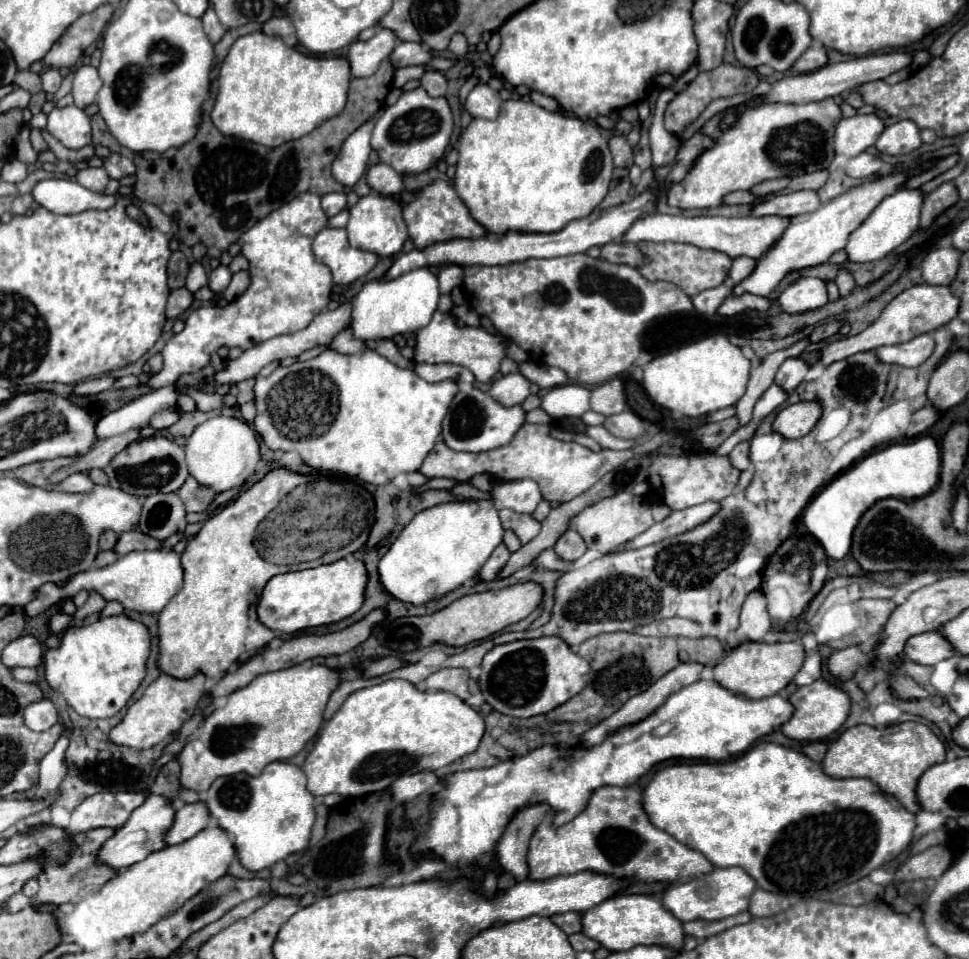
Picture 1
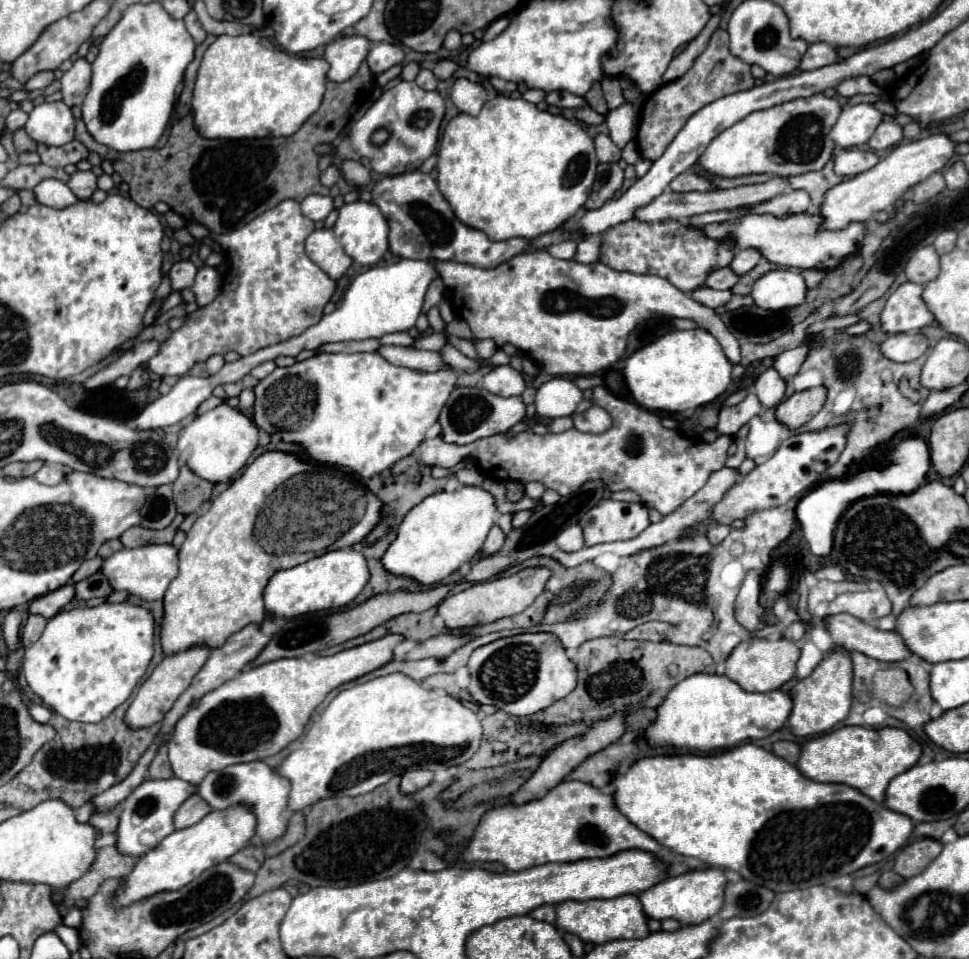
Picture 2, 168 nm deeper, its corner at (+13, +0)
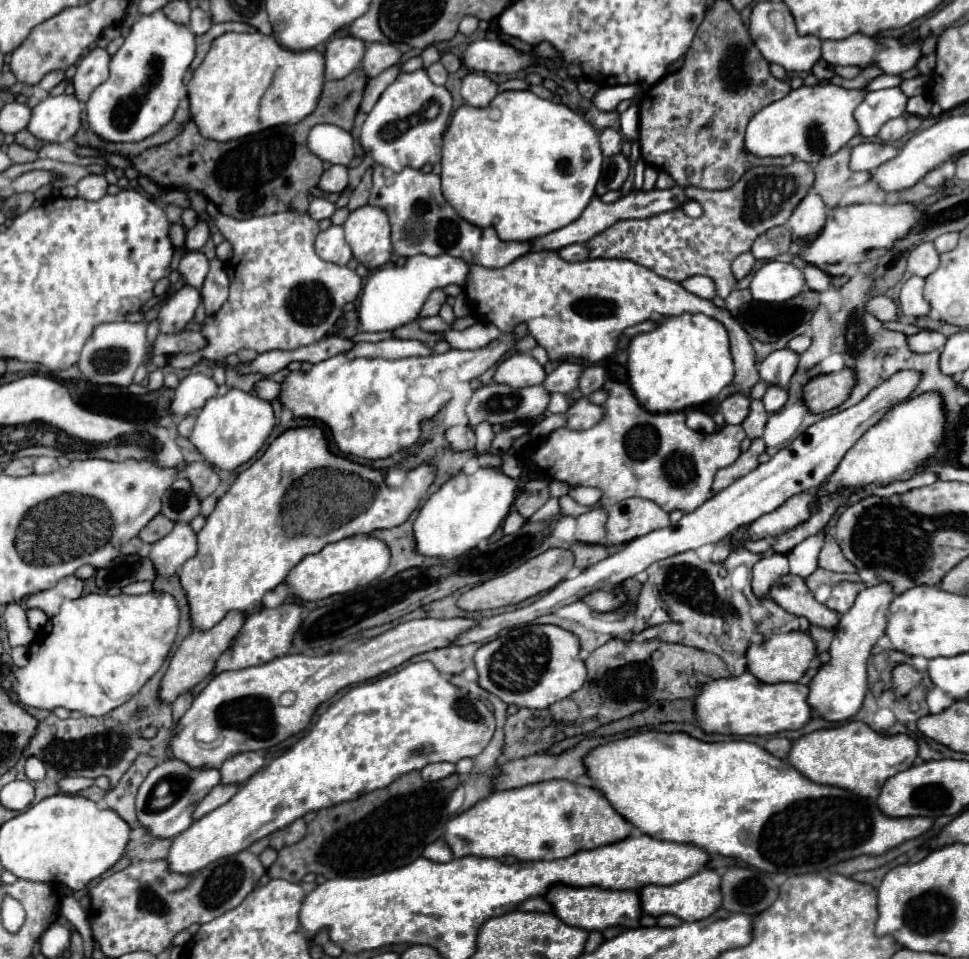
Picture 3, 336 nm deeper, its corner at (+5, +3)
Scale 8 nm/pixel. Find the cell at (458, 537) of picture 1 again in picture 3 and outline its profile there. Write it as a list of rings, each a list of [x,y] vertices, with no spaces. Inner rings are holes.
[[[481,467],[473,475],[457,473],[423,503],[413,525],[417,551],[441,559],[453,559],[471,551],[481,539],[487,539],[497,531],[511,511],[515,493],[517,481],[495,467]]]

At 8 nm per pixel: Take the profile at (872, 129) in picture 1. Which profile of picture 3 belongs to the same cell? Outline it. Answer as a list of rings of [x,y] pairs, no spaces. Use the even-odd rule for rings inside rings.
[[[899,87],[869,91],[863,103],[855,109],[859,133],[863,137],[875,137],[885,121],[905,115],[907,101],[909,97]]]

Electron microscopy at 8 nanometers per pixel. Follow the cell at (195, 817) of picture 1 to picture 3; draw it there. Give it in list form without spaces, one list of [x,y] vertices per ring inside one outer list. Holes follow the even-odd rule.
[[[231,783],[231,785],[217,785],[217,787],[197,805],[197,809],[195,809],[195,813],[193,813],[193,819],[197,821],[197,819],[201,819],[203,815],[207,815],[209,811],[213,811],[213,809],[217,809],[219,805],[227,803],[227,801],[237,793],[237,789],[239,789],[237,783]]]

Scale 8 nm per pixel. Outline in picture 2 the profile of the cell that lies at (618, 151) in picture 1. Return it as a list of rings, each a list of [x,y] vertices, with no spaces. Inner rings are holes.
[[[605,134],[595,136],[595,148],[597,148],[599,162],[619,162],[619,158],[621,158],[621,150]]]

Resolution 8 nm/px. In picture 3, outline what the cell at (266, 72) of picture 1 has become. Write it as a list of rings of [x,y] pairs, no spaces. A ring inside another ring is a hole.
[[[225,33],[211,43],[203,63],[193,71],[187,83],[189,111],[199,133],[213,141],[231,141],[259,133],[275,125],[291,125],[305,119],[317,105],[323,89],[323,55],[315,49],[289,51],[275,37],[257,33]]]

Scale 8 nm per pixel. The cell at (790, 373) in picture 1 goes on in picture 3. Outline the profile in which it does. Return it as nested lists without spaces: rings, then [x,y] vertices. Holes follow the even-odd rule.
[[[771,385],[763,397],[763,403],[765,403],[765,409],[767,413],[775,413],[779,411],[785,403],[787,403],[787,391],[783,387],[777,387],[777,385]]]

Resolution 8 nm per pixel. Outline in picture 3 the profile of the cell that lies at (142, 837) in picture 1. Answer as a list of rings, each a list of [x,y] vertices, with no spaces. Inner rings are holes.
[[[167,757],[141,783],[137,793],[137,817],[141,825],[145,825],[155,837],[163,837],[163,839],[175,837],[191,827],[193,823],[191,811],[195,811],[199,801],[219,783],[221,783],[219,769],[201,767],[199,771],[195,771],[193,767],[187,767],[187,763],[175,757]]]

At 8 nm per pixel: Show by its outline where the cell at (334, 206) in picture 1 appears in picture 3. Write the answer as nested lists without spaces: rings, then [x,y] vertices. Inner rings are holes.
[[[315,197],[309,205],[309,215],[315,219],[315,221],[321,221],[321,219],[329,219],[333,213],[335,213],[335,203],[327,201],[325,197]]]

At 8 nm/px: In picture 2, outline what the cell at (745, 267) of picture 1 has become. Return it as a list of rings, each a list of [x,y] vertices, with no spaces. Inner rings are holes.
[[[739,250],[733,258],[733,262],[729,264],[729,268],[735,270],[735,274],[743,276],[759,262],[759,258],[761,258],[761,254],[757,250]]]

